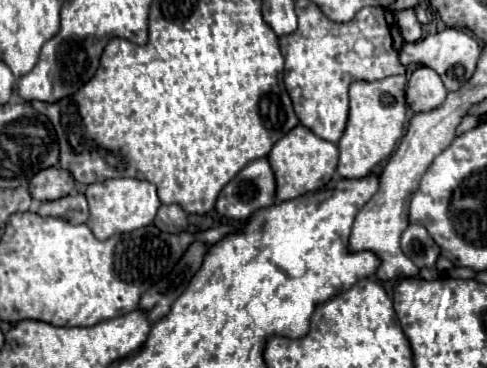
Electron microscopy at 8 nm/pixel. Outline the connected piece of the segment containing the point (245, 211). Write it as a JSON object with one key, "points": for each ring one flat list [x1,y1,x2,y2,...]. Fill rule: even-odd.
{"points":[[267,158,247,164,219,194,217,212,229,220,245,222,253,212,275,204,275,174]]}

